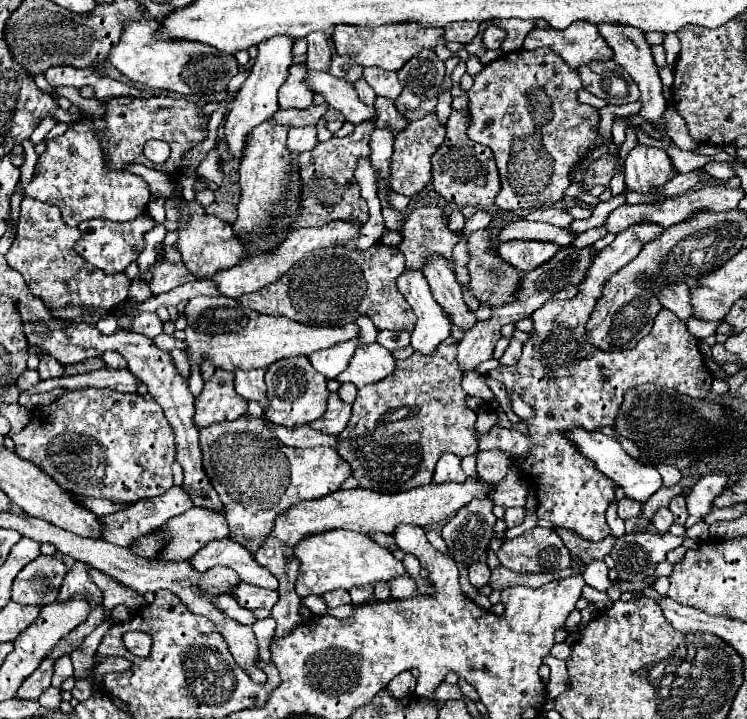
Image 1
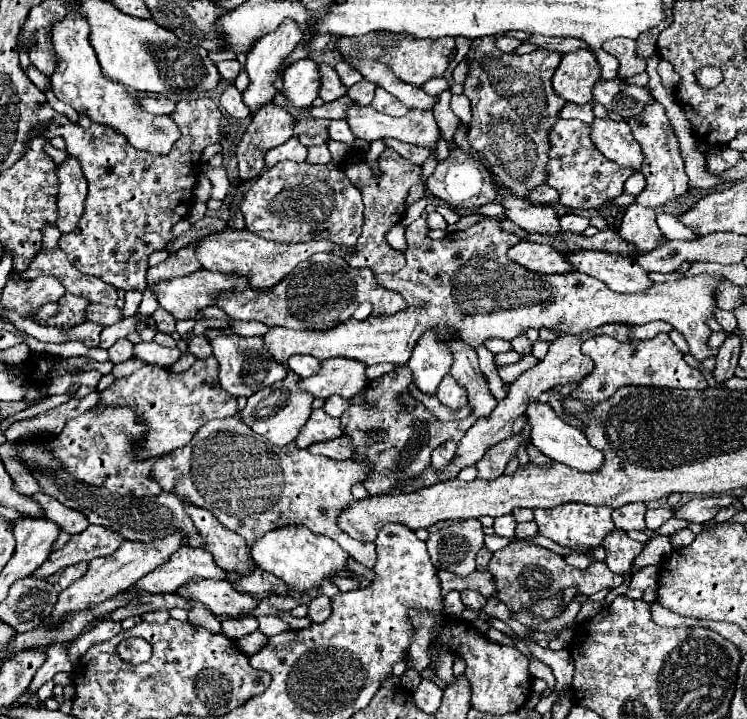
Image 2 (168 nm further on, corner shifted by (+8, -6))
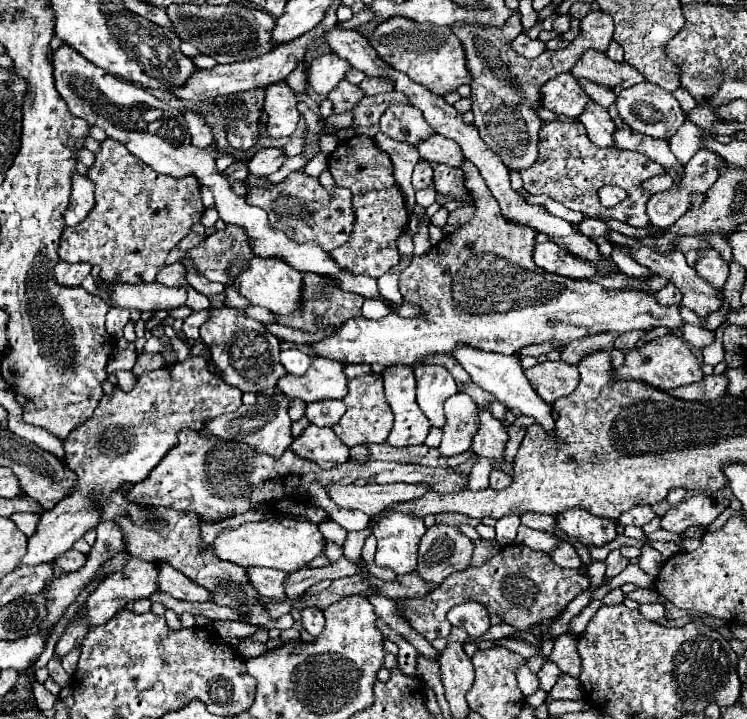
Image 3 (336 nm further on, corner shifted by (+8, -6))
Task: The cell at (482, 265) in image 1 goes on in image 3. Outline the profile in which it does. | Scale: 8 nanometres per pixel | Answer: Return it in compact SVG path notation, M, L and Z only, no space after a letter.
M465 161L463 167L465 187L475 197L475 215L461 225L457 231L445 235L437 247L421 257L413 257L407 269L403 269L399 279L399 291L403 299L409 303L417 303L425 315L419 319L401 319L399 315L387 315L373 321L363 316L349 319L343 323L331 337L311 345L321 357L337 359L343 363L405 363L415 365L415 361L433 355L433 353L453 353L457 343L473 343L473 347L481 347L481 351L495 351L503 355L515 355L521 347L533 343L547 343L547 341L575 341L585 335L597 335L605 331L627 333L635 329L653 329L663 325L671 331L679 331L683 319L679 315L679 307L663 307L655 301L653 293L649 291L609 291L591 281L575 281L569 277L553 275L539 269L533 263L533 245L537 231L531 227L517 227L505 223L499 215L501 209L497 201L489 195L489 189L473 163Z

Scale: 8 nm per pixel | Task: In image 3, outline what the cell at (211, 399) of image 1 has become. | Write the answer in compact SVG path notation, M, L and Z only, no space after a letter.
M189 355L183 363L175 363L149 375L141 375L131 393L115 389L113 397L103 395L93 419L83 423L69 435L65 445L67 467L77 473L77 485L71 495L57 503L51 511L45 511L37 533L29 537L29 547L21 565L39 565L57 559L57 555L69 551L85 531L95 529L101 521L97 511L97 497L119 491L125 483L135 485L143 481L149 471L161 461L161 455L177 443L177 431L181 427L201 429L205 419L231 413L241 407L241 391L227 385L221 377L209 373L205 357Z

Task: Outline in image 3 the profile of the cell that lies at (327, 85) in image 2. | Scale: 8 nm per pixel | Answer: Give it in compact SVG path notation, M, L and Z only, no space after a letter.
M341 81L339 87L329 93L329 99L335 105L335 113L351 111L351 107L355 107L363 97L365 97L365 93L357 85L351 85L347 81Z

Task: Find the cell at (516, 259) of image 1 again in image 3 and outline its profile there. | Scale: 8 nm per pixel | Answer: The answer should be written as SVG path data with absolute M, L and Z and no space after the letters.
M537 243L535 247L535 263L537 267L549 271L549 273L557 273L569 279L589 279L597 273L597 267L585 259L579 259L575 255L571 255L569 251L557 247L557 243Z

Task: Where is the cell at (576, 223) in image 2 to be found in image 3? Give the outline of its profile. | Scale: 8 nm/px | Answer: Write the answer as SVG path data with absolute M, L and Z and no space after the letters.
M583 219L579 223L579 227L581 227L583 235L587 235L587 237L607 237L611 233L609 225L605 221L597 221L597 219Z

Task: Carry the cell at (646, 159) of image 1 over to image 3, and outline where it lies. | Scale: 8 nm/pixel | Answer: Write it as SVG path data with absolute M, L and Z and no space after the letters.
M593 99L585 105L585 111L579 115L579 121L587 129L587 137L597 145L597 147L611 147L613 145L613 131L615 123L611 121L609 113L605 107L595 103Z

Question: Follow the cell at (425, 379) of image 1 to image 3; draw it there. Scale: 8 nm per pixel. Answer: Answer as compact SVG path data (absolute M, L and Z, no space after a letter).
M479 411L479 419L481 419L481 427L473 439L471 449L475 453L479 453L479 457L487 457L487 459L497 461L497 463L493 463L493 469L501 469L507 475L513 475L513 463L507 463L503 457L505 445L509 439L507 431L487 411Z

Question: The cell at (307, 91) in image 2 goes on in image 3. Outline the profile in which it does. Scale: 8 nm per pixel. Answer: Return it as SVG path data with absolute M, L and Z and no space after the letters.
M335 53L321 55L309 63L309 89L325 97L345 79L349 69L351 65Z

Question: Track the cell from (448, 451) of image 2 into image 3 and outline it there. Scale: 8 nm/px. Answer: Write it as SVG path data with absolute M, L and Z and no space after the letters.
M453 395L445 401L447 427L439 445L441 455L451 457L467 451L479 429L479 411L469 395Z

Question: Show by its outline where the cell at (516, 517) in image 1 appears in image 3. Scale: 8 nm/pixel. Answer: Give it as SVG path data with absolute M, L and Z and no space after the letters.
M505 515L497 521L495 529L497 529L497 543L499 545L511 545L515 541L517 535L517 527L521 525L517 515Z

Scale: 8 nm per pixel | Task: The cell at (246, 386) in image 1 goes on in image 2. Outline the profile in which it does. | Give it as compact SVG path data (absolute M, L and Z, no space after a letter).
M237 333L221 335L221 339L213 339L211 347L213 355L219 361L219 371L221 371L219 383L233 397L241 395L249 397L261 387L267 387L269 383L281 379L283 373L287 373L281 363L273 363L273 359L269 359L269 353L265 351L265 347L261 347L261 337L241 337Z

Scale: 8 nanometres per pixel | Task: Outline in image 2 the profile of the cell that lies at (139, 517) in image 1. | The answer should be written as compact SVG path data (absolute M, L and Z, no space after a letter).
M89 525L83 533L71 535L69 543L65 543L61 549L57 549L41 565L41 569L37 569L33 575L47 579L49 575L53 575L59 569L65 569L73 563L93 561L97 557L113 555L123 543L125 543L125 539L117 531L111 531L101 525Z

